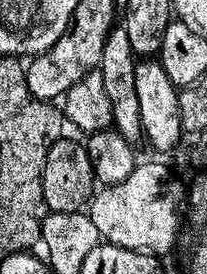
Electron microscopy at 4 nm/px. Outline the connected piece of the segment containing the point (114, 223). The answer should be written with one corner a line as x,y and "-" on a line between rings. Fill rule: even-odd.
140,162
125,181
100,186
92,194
89,214
93,225
97,225
100,240
130,251
146,251
148,255
163,257
175,243
175,233
179,229
179,202
182,204
184,199
184,185
182,187
171,176
165,164

